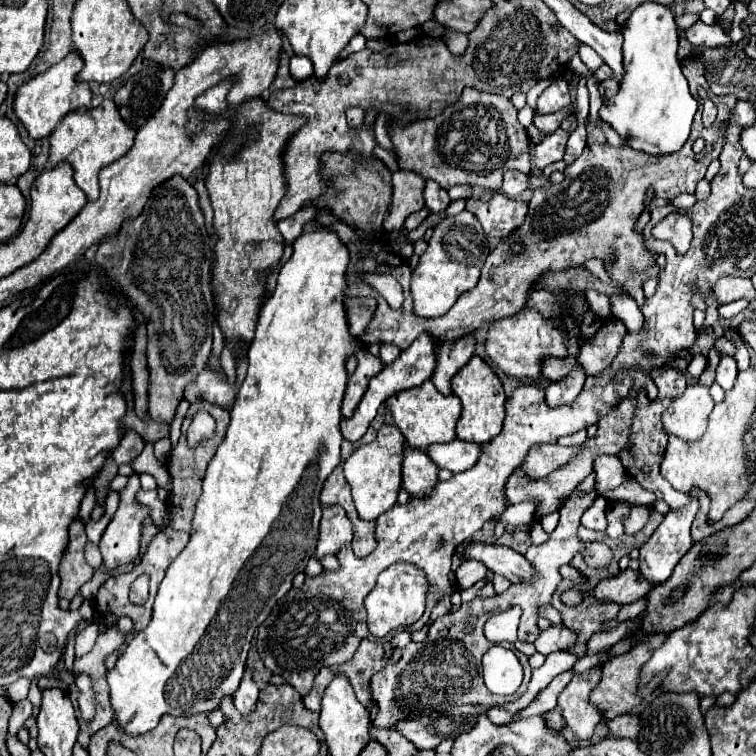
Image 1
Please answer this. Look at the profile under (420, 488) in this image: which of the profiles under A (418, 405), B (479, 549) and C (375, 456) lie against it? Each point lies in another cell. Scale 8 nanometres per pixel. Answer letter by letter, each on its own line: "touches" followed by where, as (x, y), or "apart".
A: touches (416, 448)
B: apart
C: touches (401, 466)

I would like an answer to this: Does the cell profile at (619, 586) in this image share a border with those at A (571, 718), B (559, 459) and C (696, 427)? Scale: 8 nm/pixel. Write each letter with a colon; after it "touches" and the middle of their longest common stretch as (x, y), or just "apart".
A: apart
B: apart
C: apart

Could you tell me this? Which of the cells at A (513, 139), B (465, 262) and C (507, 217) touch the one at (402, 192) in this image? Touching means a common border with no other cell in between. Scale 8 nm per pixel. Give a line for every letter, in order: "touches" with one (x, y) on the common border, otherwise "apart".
A: touches (413, 172)
B: apart
C: apart

